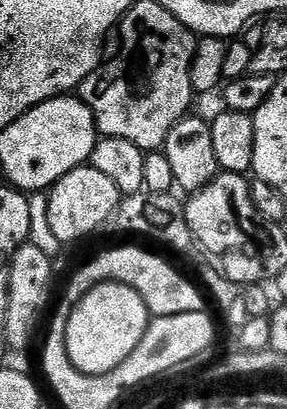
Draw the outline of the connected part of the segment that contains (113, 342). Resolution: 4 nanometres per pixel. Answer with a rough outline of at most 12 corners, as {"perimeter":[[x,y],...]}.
{"perimeter":[[100,283],[67,321],[65,353],[111,373],[151,316],[122,283]]}

